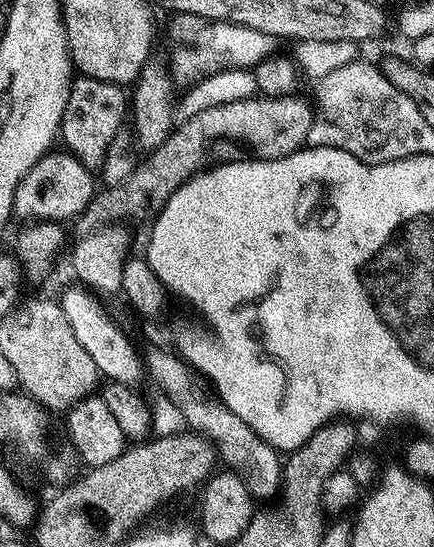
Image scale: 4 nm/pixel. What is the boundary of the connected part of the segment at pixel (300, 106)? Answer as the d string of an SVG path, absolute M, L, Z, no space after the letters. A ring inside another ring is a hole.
M299 94L283 95L277 99L253 97L242 101L230 101L226 105L214 105L214 109L202 109L194 117L177 122L172 132L162 141L162 145L147 156L146 163L141 162L136 172L129 179L122 181L122 185L104 187L97 190L92 196L90 205L80 215L76 216L74 226L76 235L85 237L97 233L107 232L115 223L132 223L135 219L155 220L160 210L170 201L170 197L187 179L193 179L200 172L209 167L218 167L221 163L241 163L242 161L274 161L282 157L290 157L295 151L301 150L308 142L308 134L312 128L314 107L304 99L299 99Z

